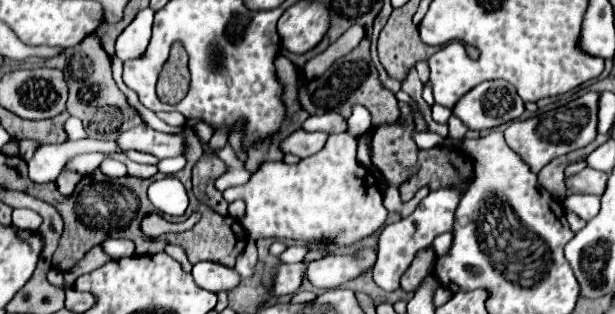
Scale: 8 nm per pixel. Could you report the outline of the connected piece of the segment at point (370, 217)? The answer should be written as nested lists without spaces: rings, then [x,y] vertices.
[[[348,132],[329,135],[327,144],[316,156],[304,158],[298,164],[264,160],[246,184],[224,190],[226,202],[238,199],[246,202],[246,218],[242,218],[242,226],[252,240],[278,238],[278,240],[296,240],[302,244],[328,240],[336,246],[346,248],[380,232],[388,218],[388,210],[382,204],[382,190],[378,188],[374,174],[358,164],[356,138],[350,136]]]

